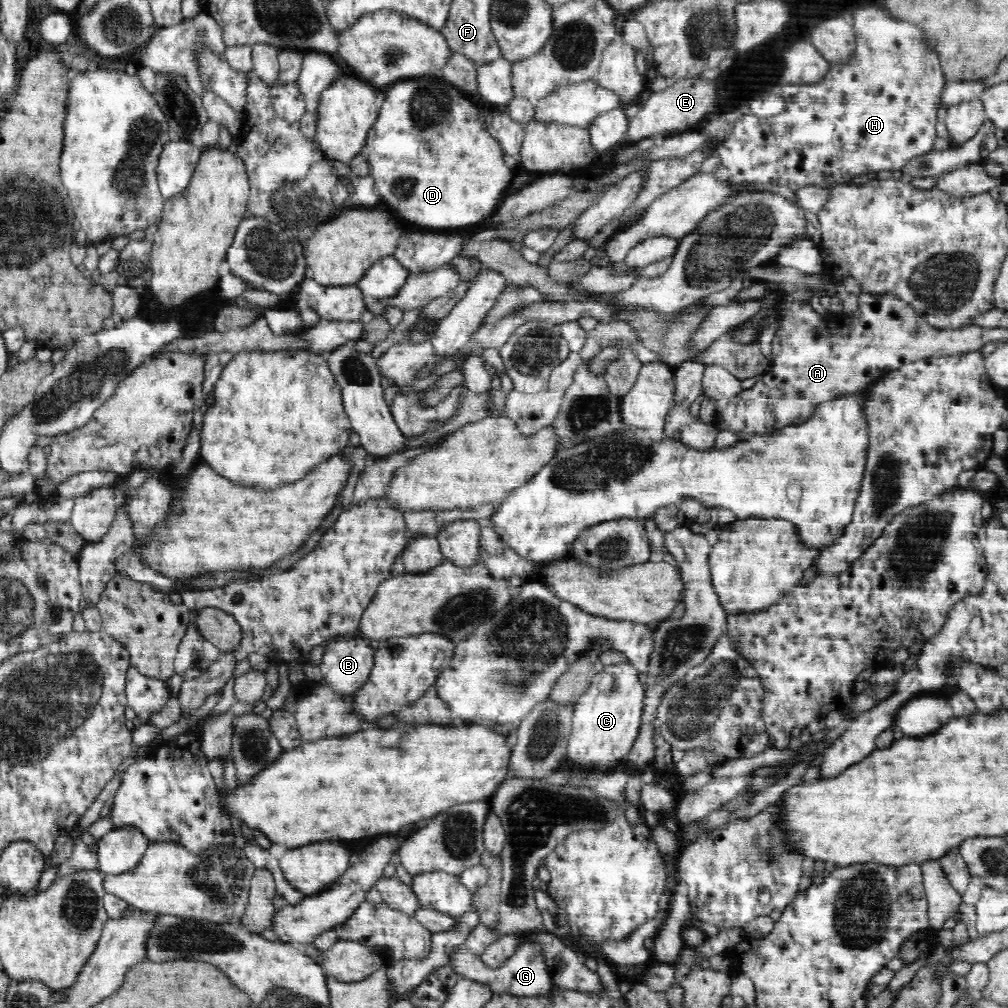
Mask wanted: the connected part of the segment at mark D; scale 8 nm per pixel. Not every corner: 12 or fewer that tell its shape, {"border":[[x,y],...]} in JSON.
{"border":[[387,86],[363,153],[414,228],[494,212],[515,172],[474,97]]}

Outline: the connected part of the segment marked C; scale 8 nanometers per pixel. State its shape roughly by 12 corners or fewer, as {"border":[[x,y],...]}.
{"border":[[628,660],[578,699],[567,760],[612,768],[639,738],[646,684]]}

